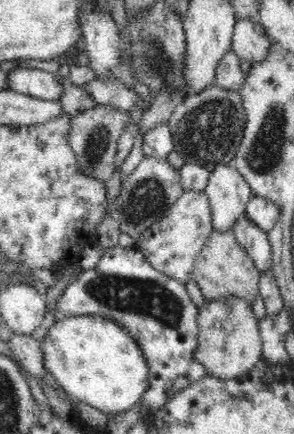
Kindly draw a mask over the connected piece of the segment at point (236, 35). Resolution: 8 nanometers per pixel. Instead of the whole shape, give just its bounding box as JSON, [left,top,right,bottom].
[231,18,270,66]

